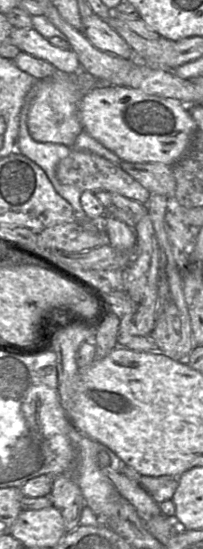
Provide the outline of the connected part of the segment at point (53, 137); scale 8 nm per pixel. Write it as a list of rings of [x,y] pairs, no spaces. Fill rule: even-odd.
[[[57,70],[51,77],[42,80],[28,112],[27,125],[30,136],[37,142],[62,144],[71,148],[83,132],[79,118],[80,100],[84,94],[101,85],[104,84],[84,70],[75,74]]]

